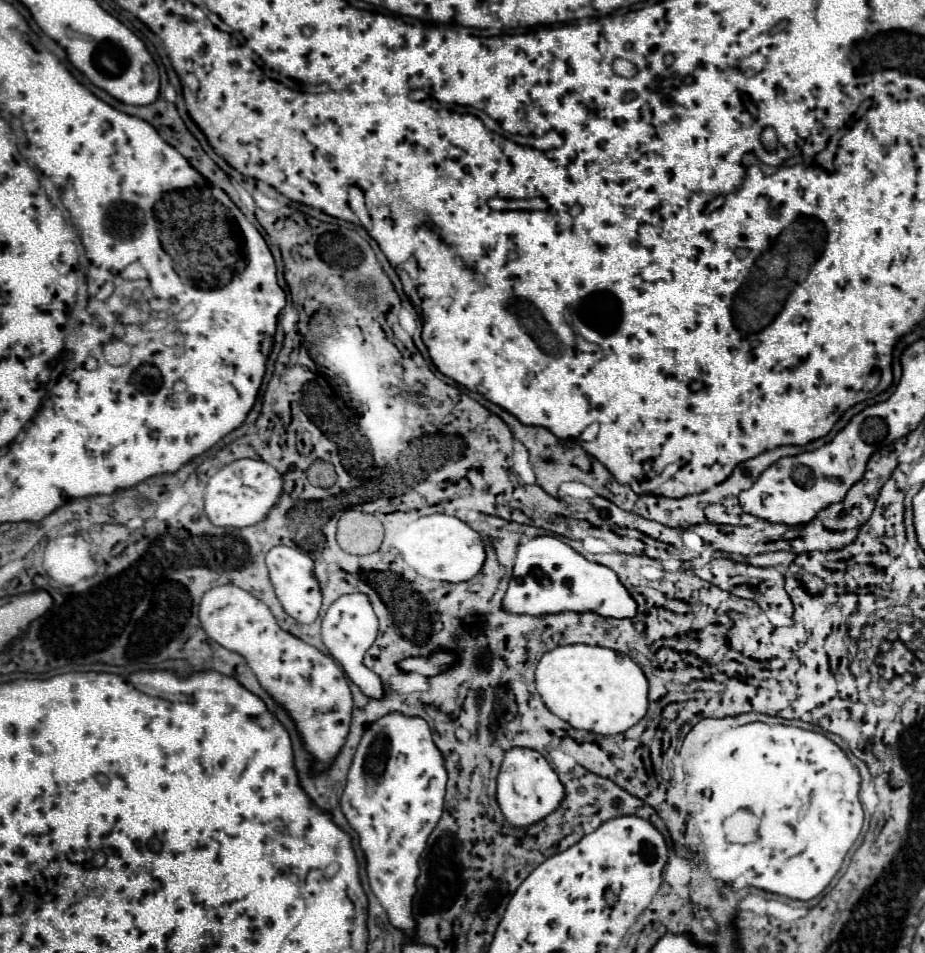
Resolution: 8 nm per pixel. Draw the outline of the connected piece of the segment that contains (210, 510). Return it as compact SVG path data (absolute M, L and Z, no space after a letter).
M238 459L222 467L206 487L206 515L218 527L248 527L266 517L282 495L280 473L258 459Z

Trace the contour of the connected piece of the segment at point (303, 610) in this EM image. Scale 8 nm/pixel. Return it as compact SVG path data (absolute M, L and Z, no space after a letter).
M280 545L280 547L274 547L274 549L268 551L266 565L268 565L268 571L270 571L270 581L276 589L276 597L280 601L280 605L284 607L284 611L292 619L296 619L298 623L312 623L318 617L320 605L322 605L322 593L320 593L318 579L314 577L312 557L302 553L300 549Z

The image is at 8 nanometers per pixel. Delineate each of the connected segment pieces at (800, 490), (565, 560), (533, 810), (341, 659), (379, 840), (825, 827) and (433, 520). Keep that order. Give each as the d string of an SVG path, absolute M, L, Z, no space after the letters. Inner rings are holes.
M846 425L824 447L812 453L782 457L782 461L776 461L766 471L762 471L762 477L758 477L758 481L750 489L744 489L740 493L740 505L742 509L746 509L746 513L770 523L802 525L806 521L812 521L818 511L826 509L826 505L842 501L850 485L862 479L866 461L874 453L874 449L862 449L862 441L856 431Z
M534 537L524 539L518 547L512 581L504 597L504 609L528 615L594 611L602 617L624 619L636 615L636 601L612 569L584 559L558 537Z
M510 749L504 755L500 775L498 775L498 805L504 817L516 825L526 827L546 817L546 811L552 811L552 767L550 763L532 749Z
M350 593L350 595L338 597L328 607L328 611L322 619L322 641L328 649L328 653L332 657L336 655L336 661L342 665L342 669L346 671L350 681L356 683L368 697L382 697L380 677L364 665L364 649L370 649L376 635L378 635L378 619L372 611L370 599L364 593ZM334 649L338 649L338 651L334 653Z
M390 713L374 721L362 735L358 751L354 755L348 783L340 799L340 807L352 825L352 829L360 835L360 847L366 853L368 861L368 879L374 895L385 908L390 924L403 932L415 932L416 923L412 917L412 901L418 879L418 859L426 847L428 835L438 825L444 811L444 795L446 795L446 765L440 757L440 749L432 741L430 725L422 717L410 717L402 713Z
M754 721L710 735L694 735L690 731L682 743L680 755L698 755L690 767L686 767L688 797L690 803L698 807L698 811L694 811L694 821L704 843L706 873L712 879L734 885L738 877L744 877L752 887L800 901L818 897L830 885L864 825L864 811L858 799L860 771L834 741L818 731ZM738 809L750 809L762 817L766 839L758 839L750 845L730 845L722 839L724 819Z
M428 515L410 523L404 531L394 537L394 547L418 575L434 581L462 583L470 581L484 565L484 543L482 537L470 529L464 521L450 515Z

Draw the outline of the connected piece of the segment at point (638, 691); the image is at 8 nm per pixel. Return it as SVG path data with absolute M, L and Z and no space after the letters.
M564 645L542 655L536 667L536 689L546 707L574 729L618 735L634 727L648 711L648 681L642 669L612 649Z

